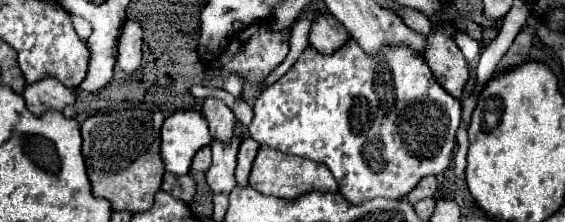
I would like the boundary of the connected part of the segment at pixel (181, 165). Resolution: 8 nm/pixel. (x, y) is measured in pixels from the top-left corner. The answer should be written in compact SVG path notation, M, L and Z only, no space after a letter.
M177 111L161 127L161 159L165 171L185 175L193 155L211 143L207 121L197 111Z

